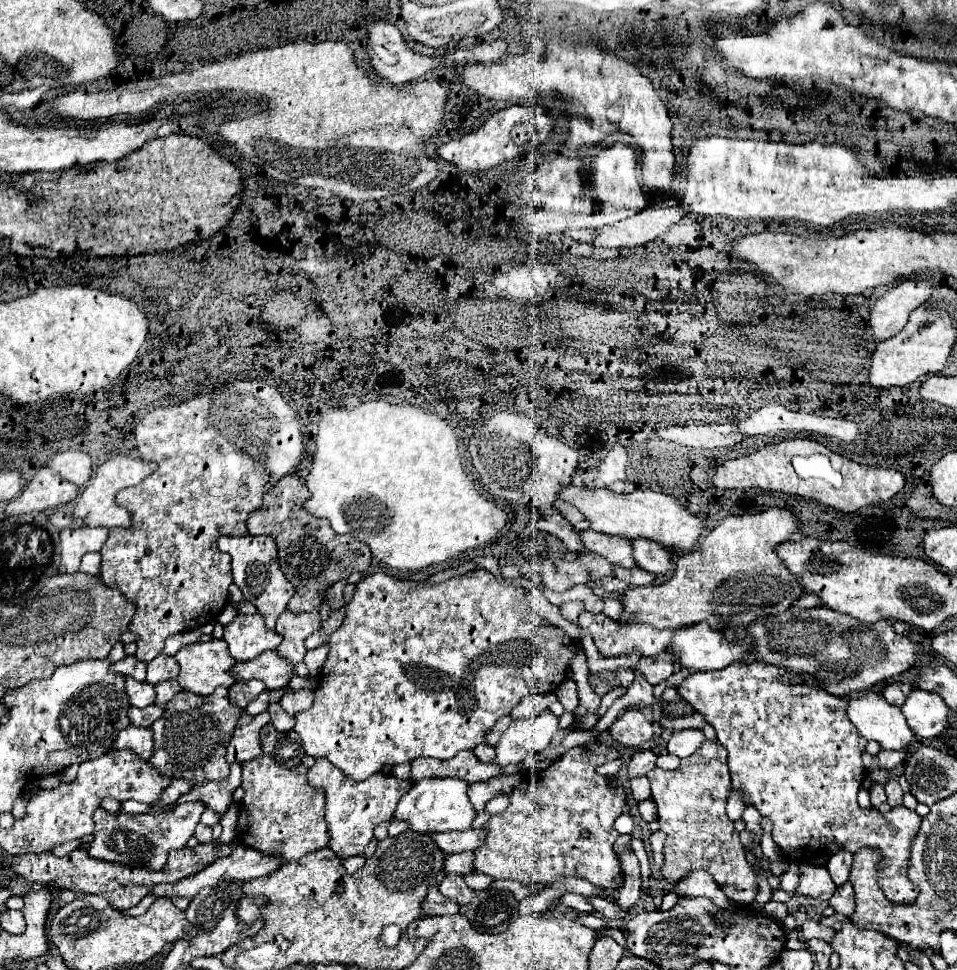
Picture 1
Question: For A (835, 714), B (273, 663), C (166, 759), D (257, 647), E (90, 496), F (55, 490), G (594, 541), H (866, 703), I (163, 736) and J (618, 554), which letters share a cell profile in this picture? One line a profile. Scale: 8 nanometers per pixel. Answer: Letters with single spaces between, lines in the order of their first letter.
A
B
C I
D
E
F
G J
H

